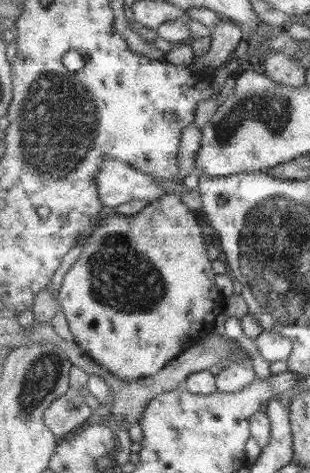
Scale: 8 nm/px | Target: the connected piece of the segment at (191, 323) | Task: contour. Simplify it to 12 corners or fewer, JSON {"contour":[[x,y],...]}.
{"contour":[[178,192],[110,211],[63,277],[73,339],[120,381],[212,333]]}

